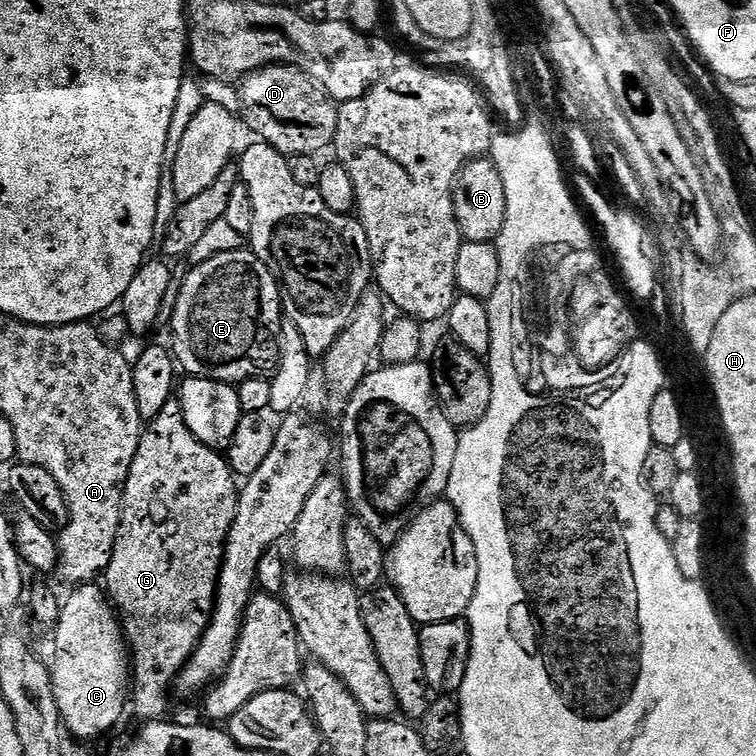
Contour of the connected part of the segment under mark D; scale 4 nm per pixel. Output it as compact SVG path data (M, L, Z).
M291 64L268 65L245 77L240 86L241 105L247 124L258 134L263 141L271 143L280 153L292 157L294 155L320 154L324 148L333 145L337 132L337 114L339 107L331 96L310 78L305 72Z

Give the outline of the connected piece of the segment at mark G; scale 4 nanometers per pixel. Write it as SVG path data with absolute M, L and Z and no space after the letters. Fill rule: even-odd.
M176 398L168 400L166 406L162 406L162 414L158 414L158 418L147 421L146 427L143 429L143 435L140 437L140 445L134 454L134 462L130 466L128 480L124 484L123 489L124 503L120 517L120 529L116 532L116 544L112 547L112 557L106 571L103 573L102 580L106 585L107 599L119 617L123 627L123 634L126 637L127 647L130 649L130 672L134 677L134 687L130 692L130 700L133 705L136 703L136 716L140 719L140 722L147 722L169 715L167 713L168 691L174 688L180 671L187 664L192 653L195 652L198 642L210 622L212 608L216 605L216 583L220 577L220 567L224 557L224 543L228 540L230 526L234 522L234 514L240 501L240 494L238 491L238 477L232 471L227 459L217 449L209 448L208 445L203 444L192 433L190 426L186 426L186 418L182 414L182 406L179 399Z

